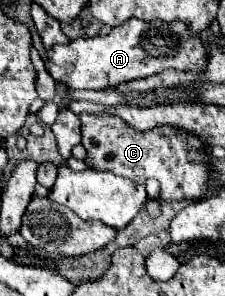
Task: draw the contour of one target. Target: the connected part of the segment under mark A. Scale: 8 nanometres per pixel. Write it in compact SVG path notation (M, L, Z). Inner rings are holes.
M130 18L122 26L112 28L108 36L76 38L64 46L52 46L46 54L46 70L56 82L72 90L104 90L106 86L146 78L168 68L200 72L208 64L200 36L192 34L184 22L144 22Z

